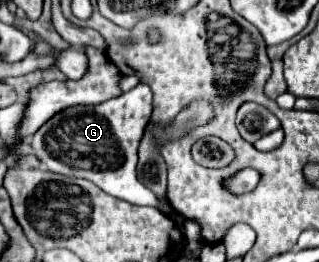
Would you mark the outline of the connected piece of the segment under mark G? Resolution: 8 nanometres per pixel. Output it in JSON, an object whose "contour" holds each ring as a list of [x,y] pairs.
{"contour":[[[139,83],[135,89],[101,103],[99,107],[69,107],[51,117],[31,139],[31,149],[41,159],[43,167],[67,177],[81,177],[93,181],[105,193],[119,197],[133,205],[155,207],[169,215],[171,205],[163,203],[153,191],[137,181],[137,147],[143,131],[151,119],[153,93],[149,85]]]}

